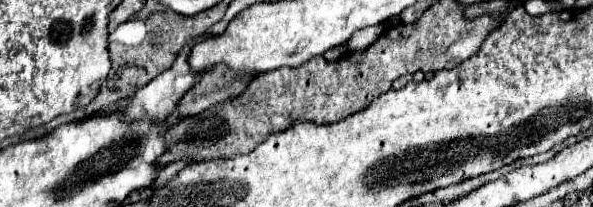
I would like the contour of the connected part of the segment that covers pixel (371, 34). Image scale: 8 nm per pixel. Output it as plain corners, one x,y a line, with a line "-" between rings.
383,25
379,27
367,27
363,31
355,31
355,35
351,35
351,39
347,41
347,47
351,51
363,51
367,49
371,43
375,43
375,39
379,39
379,35
385,31

